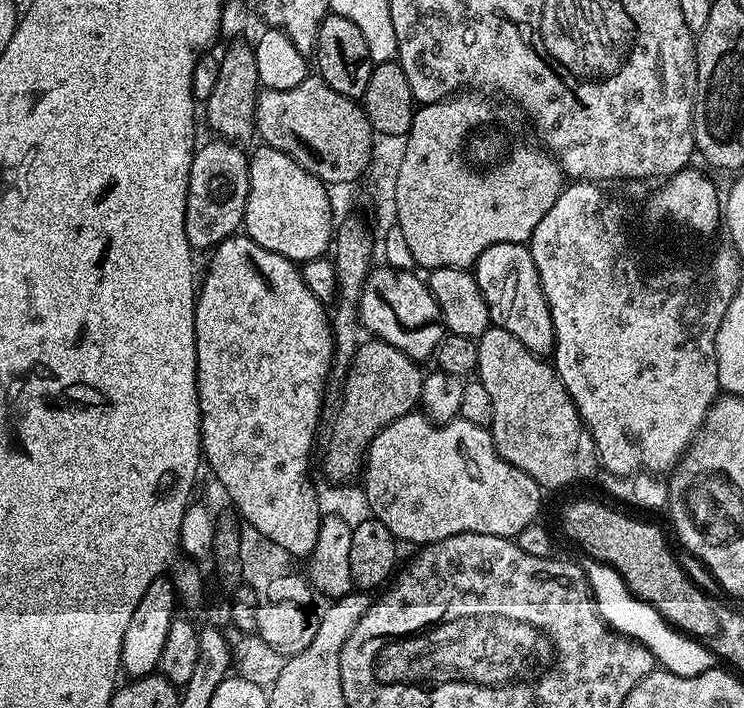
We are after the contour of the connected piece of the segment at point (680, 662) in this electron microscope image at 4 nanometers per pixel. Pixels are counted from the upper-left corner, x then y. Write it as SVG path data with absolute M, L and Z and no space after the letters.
M583 557L580 565L603 620L613 631L635 643L645 645L665 671L678 674L679 677L697 677L698 674L717 667L718 658L708 647L701 644L699 639L673 628L655 605L638 599L631 589L625 586L623 578L608 564L599 563L592 557Z

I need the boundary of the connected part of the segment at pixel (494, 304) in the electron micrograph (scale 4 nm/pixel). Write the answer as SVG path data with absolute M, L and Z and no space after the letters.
M495 244L477 258L474 275L482 298L486 298L488 319L493 325L518 338L530 351L541 358L548 358L556 347L554 326L550 318L550 306L538 278L538 266L534 266L531 247L522 244Z

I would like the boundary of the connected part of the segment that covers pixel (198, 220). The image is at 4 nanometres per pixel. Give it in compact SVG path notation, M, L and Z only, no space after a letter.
M212 138L209 144L201 143L196 151L192 153L192 165L190 166L190 182L188 183L188 197L186 198L186 238L190 242L193 250L200 248L208 248L207 250L215 249L216 245L221 244L227 236L237 235L238 229L244 222L244 207L246 206L246 198L248 197L248 161L249 157L244 156L245 149L237 146L235 143L227 142L222 138Z

